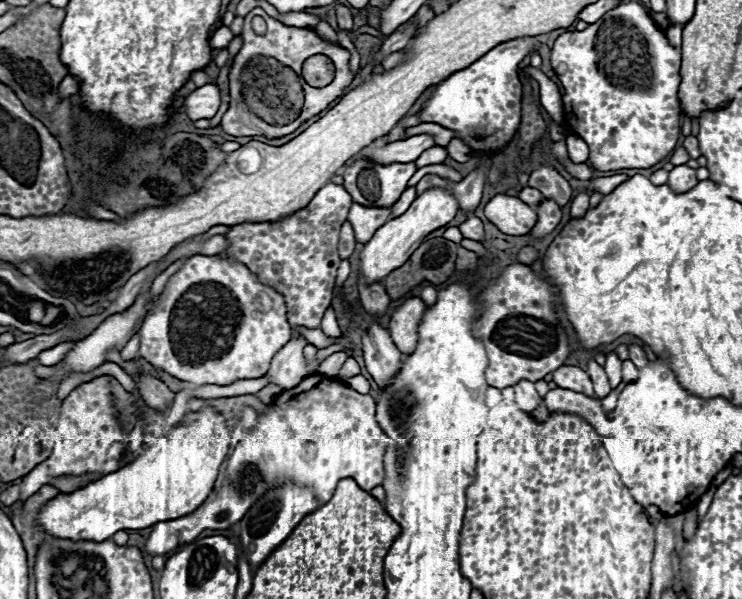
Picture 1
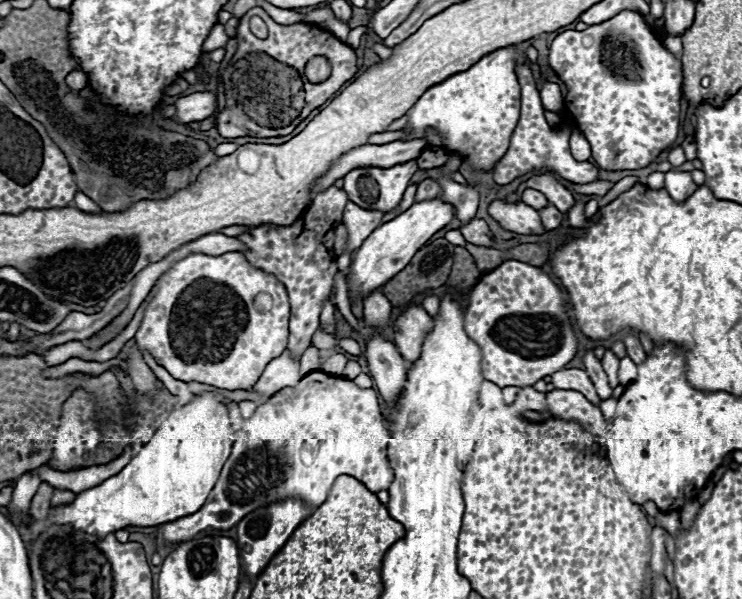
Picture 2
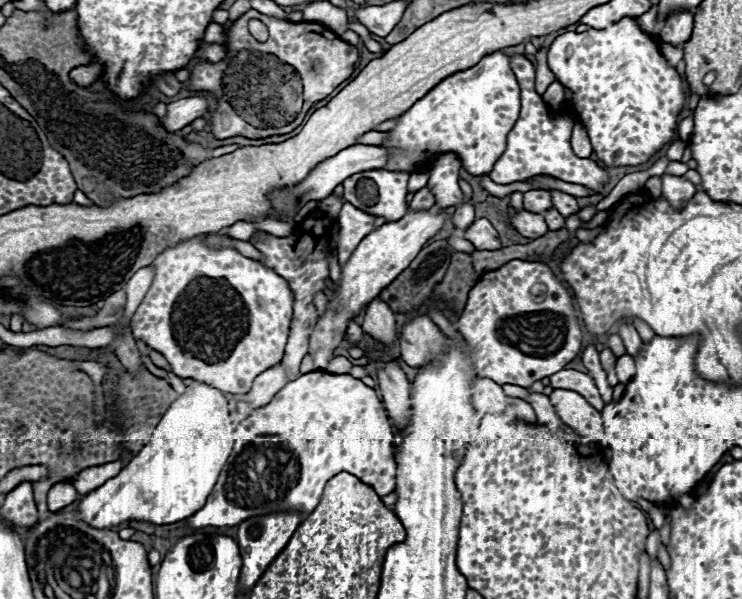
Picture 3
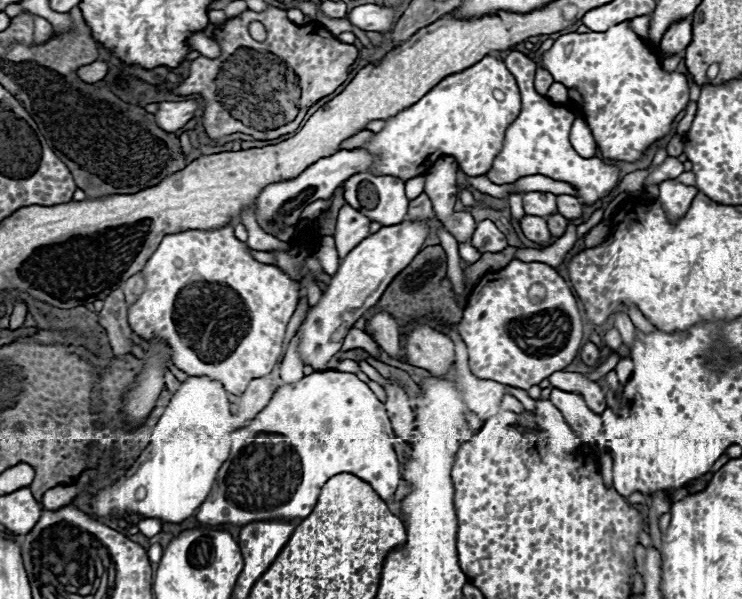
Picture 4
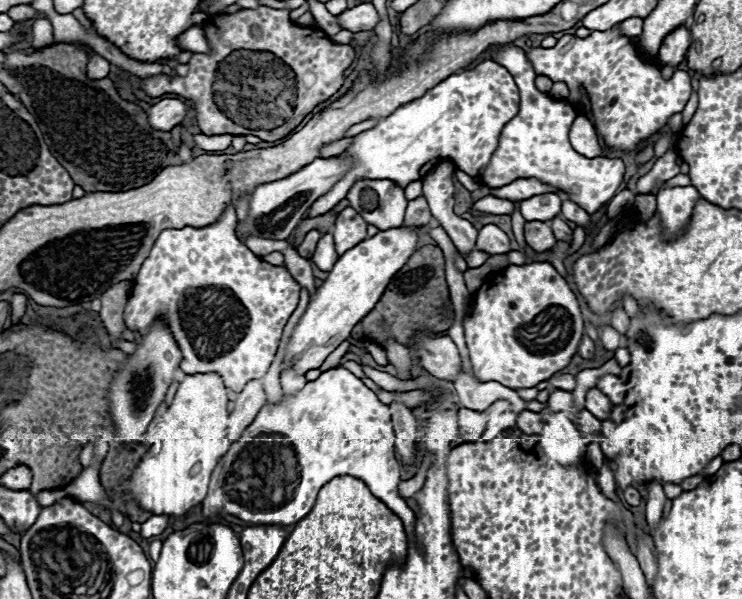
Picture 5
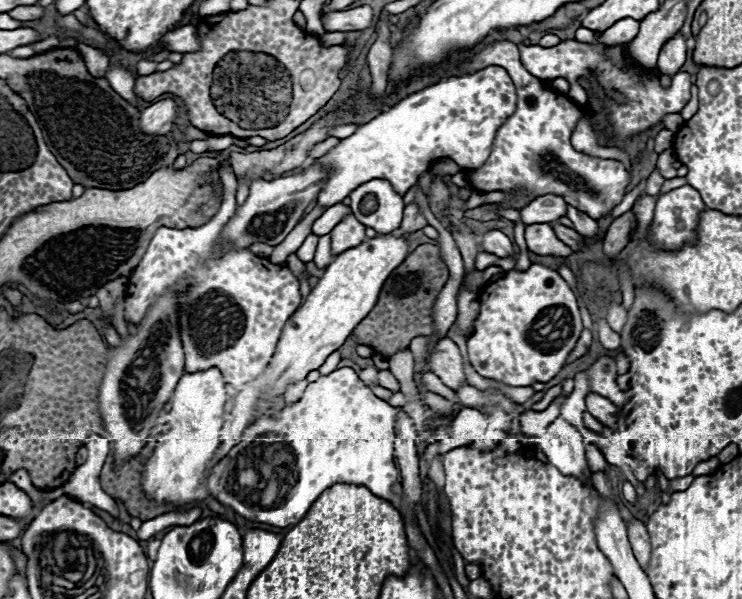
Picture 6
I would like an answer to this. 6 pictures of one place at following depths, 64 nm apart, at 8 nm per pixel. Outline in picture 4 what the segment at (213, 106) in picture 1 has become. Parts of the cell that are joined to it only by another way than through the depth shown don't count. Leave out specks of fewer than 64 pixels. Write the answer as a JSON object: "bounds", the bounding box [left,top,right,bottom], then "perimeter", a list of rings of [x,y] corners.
{"bounds":[154,100,198,132],"perimeter":[[[184,100],[184,102],[160,102],[158,112],[154,114],[156,124],[162,130],[168,132],[176,132],[178,128],[182,128],[198,110],[198,102],[196,100]]]}

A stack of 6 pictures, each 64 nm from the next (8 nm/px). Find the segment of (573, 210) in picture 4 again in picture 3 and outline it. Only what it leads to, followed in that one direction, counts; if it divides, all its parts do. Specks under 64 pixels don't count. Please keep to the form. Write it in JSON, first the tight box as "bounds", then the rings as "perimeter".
{"bounds":[550,192,580,216],"perimeter":[[[550,192],[552,194],[552,204],[554,204],[554,208],[562,214],[562,216],[572,216],[572,214],[576,214],[578,210],[580,210],[580,206],[578,206],[578,202],[576,202],[576,198],[574,196],[570,196],[570,194],[564,194],[564,192]]]}

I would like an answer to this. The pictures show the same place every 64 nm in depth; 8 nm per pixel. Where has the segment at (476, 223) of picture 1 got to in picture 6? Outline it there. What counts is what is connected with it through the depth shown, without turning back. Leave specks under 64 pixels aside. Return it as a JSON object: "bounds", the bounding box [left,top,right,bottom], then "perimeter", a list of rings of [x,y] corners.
{"bounds":[482,230,514,258],"perimeter":[[[490,230],[490,232],[484,234],[484,238],[482,238],[482,250],[490,252],[490,254],[496,254],[500,258],[514,256],[514,248],[512,248],[510,238],[506,234],[502,234],[500,230]]]}

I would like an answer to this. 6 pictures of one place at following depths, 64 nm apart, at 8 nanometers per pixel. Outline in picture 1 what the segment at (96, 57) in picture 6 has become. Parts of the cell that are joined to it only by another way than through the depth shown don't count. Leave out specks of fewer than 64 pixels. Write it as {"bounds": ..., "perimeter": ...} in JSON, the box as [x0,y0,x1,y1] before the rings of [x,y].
{"bounds":[60,76,80,98],"perimeter":[[[66,76],[64,78],[64,82],[60,84],[60,94],[64,94],[64,98],[68,98],[68,96],[72,96],[72,94],[76,94],[80,90],[80,80],[76,78],[76,76]]]}

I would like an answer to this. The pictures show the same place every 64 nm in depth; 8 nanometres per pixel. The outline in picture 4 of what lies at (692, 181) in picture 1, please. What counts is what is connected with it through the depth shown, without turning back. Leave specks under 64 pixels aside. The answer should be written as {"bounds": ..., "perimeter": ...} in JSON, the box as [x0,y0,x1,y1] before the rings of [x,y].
{"bounds":[658,180,698,222],"perimeter":[[[664,180],[660,184],[658,202],[662,204],[668,220],[678,222],[680,218],[686,216],[696,194],[698,194],[698,190],[694,186],[684,186],[684,184],[674,182],[674,180]]]}

